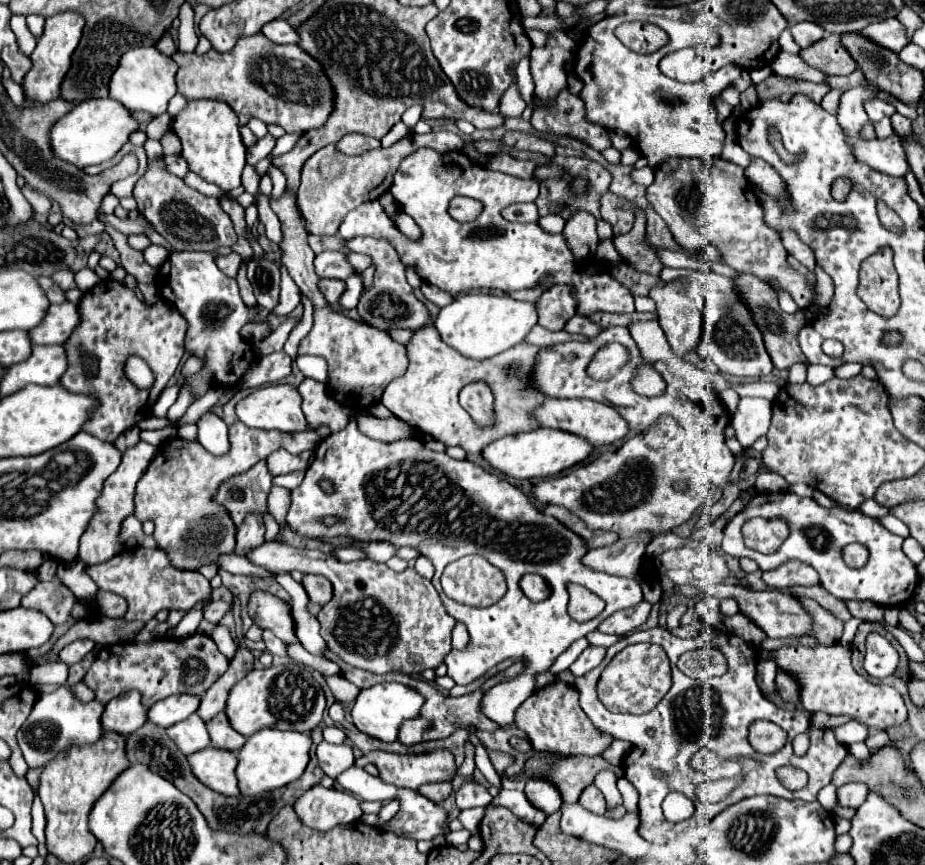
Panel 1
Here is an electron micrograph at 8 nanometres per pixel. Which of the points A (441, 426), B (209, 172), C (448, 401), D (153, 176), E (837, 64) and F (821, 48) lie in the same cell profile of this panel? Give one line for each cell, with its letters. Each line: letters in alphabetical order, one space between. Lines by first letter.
A C
B
D
E F

